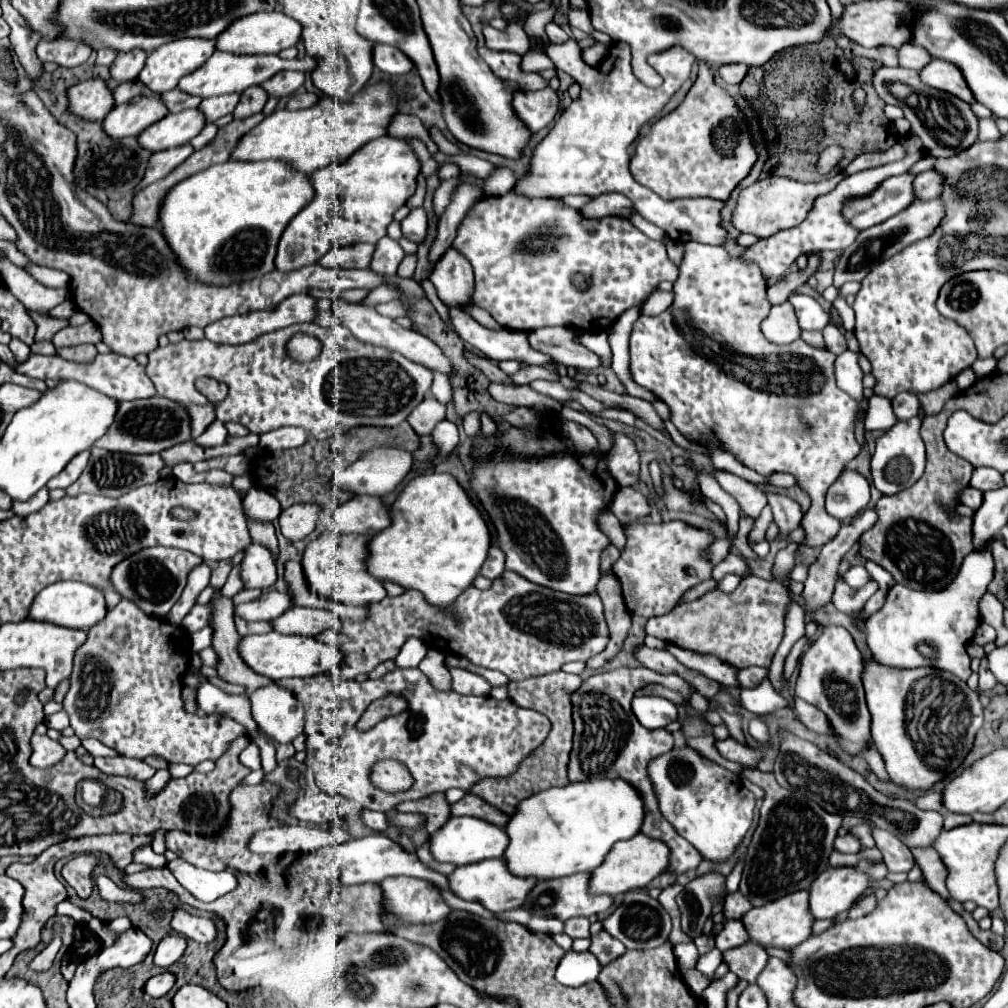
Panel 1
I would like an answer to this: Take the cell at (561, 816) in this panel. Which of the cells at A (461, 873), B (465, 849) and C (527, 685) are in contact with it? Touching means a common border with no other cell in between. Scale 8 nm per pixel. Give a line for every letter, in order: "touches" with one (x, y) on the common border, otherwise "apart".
A: touches (514, 874)
B: touches (507, 843)
C: touches (537, 793)

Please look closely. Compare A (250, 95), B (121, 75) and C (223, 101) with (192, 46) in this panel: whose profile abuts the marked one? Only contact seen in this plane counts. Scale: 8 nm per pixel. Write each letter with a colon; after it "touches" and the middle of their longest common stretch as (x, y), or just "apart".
A: apart
B: touches (143, 67)
C: apart

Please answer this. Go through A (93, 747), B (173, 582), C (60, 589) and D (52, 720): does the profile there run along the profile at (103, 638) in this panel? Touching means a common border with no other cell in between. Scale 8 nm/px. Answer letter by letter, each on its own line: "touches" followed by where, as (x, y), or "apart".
A: touches (102, 743)
B: touches (141, 609)
C: touches (97, 623)
D: touches (67, 716)

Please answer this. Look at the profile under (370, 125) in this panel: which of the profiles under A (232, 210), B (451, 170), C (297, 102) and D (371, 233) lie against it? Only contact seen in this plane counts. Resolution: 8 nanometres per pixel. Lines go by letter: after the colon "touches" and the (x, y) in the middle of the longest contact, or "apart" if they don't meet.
A: touches (271, 159)
B: apart
C: touches (304, 108)
D: touches (348, 156)

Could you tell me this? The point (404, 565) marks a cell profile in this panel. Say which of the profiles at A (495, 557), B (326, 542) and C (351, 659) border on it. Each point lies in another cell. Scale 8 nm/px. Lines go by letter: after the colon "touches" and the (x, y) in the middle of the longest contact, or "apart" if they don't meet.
A: touches (484, 560)
B: touches (366, 566)
C: touches (434, 604)

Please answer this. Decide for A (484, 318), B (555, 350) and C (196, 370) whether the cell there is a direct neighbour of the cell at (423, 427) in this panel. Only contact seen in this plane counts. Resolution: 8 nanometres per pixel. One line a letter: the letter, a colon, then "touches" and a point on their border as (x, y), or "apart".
A: apart
B: apart
C: touches (416, 406)

